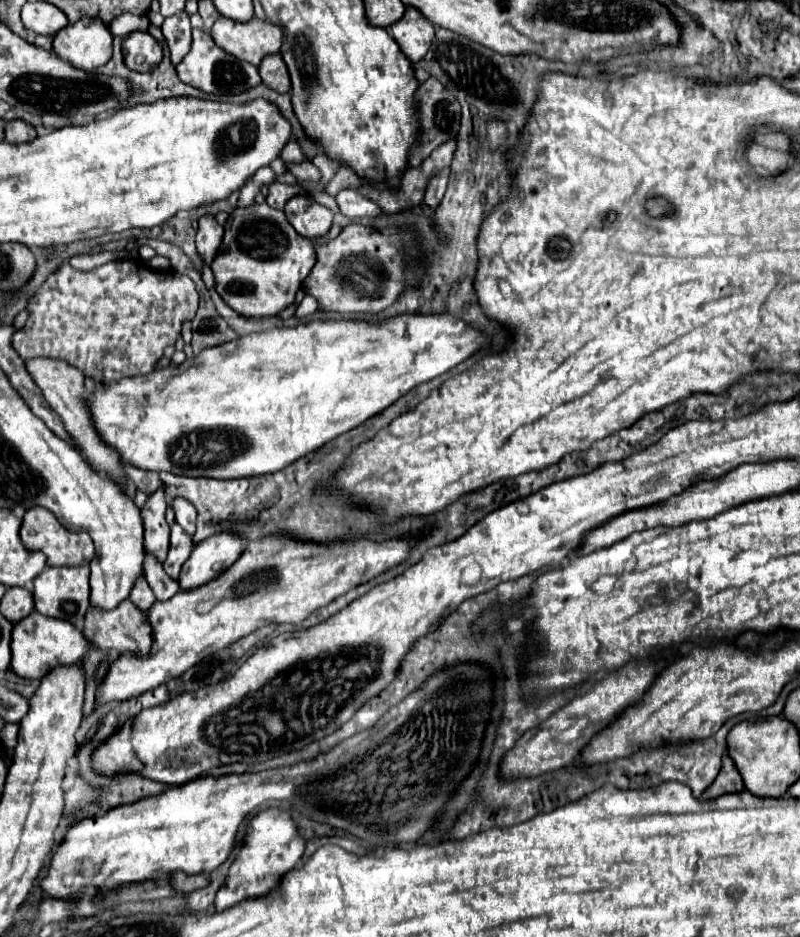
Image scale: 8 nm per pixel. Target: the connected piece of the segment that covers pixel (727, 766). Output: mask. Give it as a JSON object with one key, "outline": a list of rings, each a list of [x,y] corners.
{"outline":[[[724,754],[724,758],[722,758],[722,770],[716,776],[716,780],[702,792],[702,800],[712,800],[716,796],[738,792],[738,790],[744,790],[742,776],[738,774],[738,768],[734,766],[732,758],[728,754]]]}

